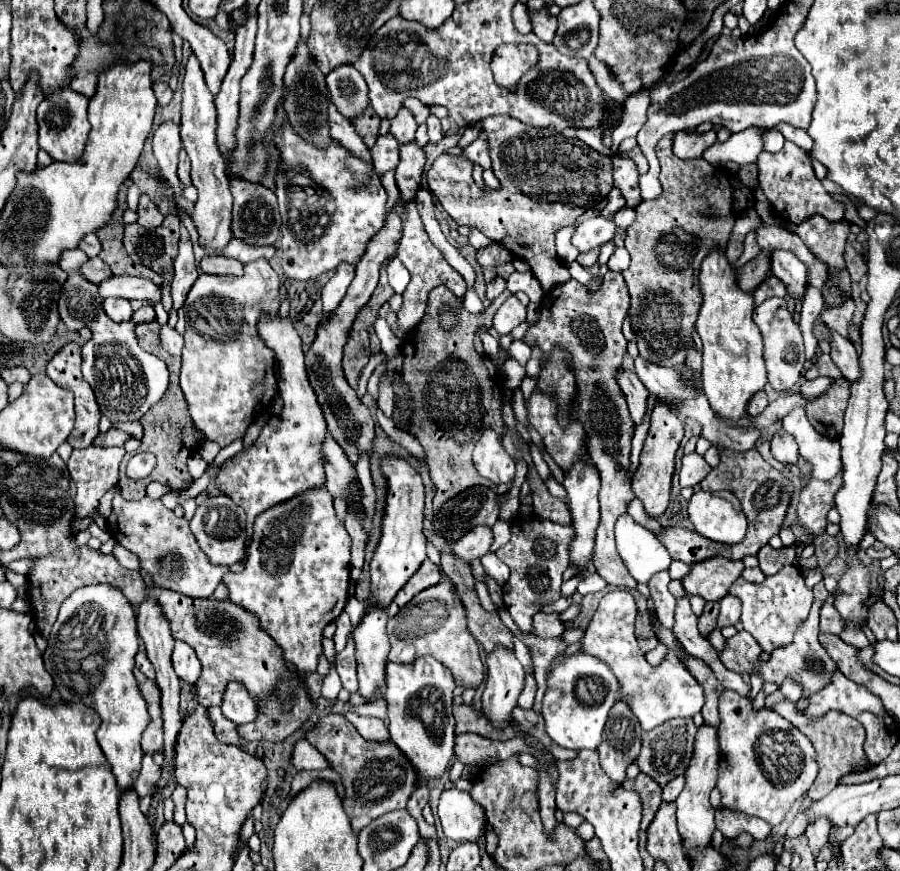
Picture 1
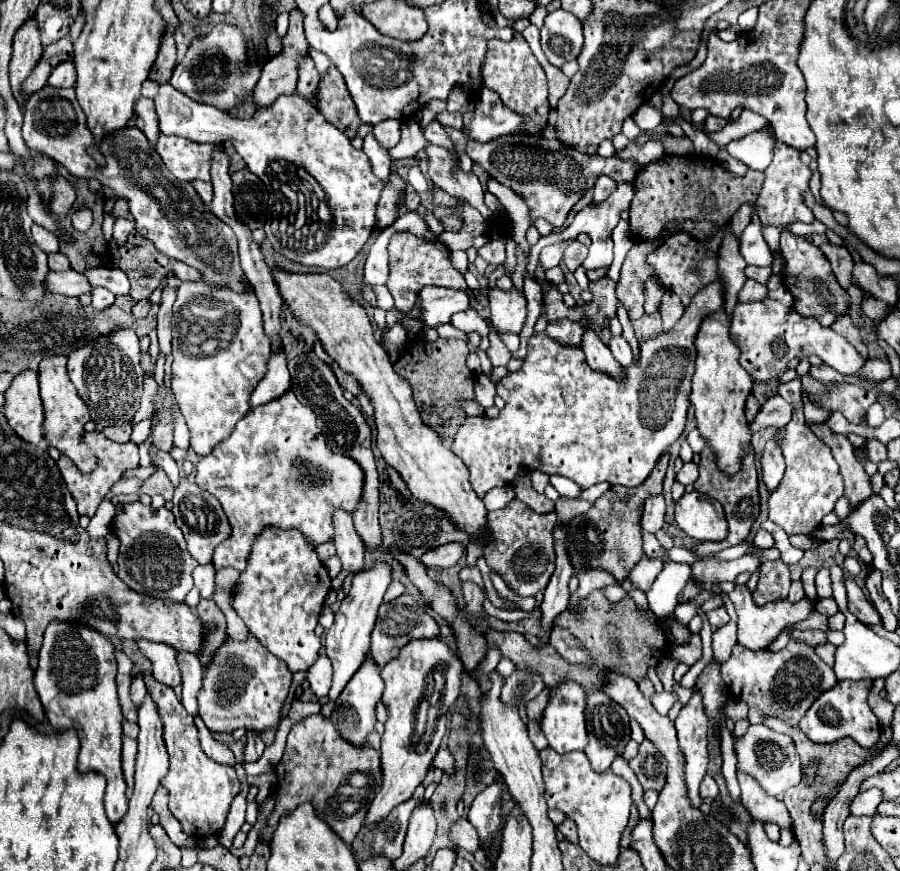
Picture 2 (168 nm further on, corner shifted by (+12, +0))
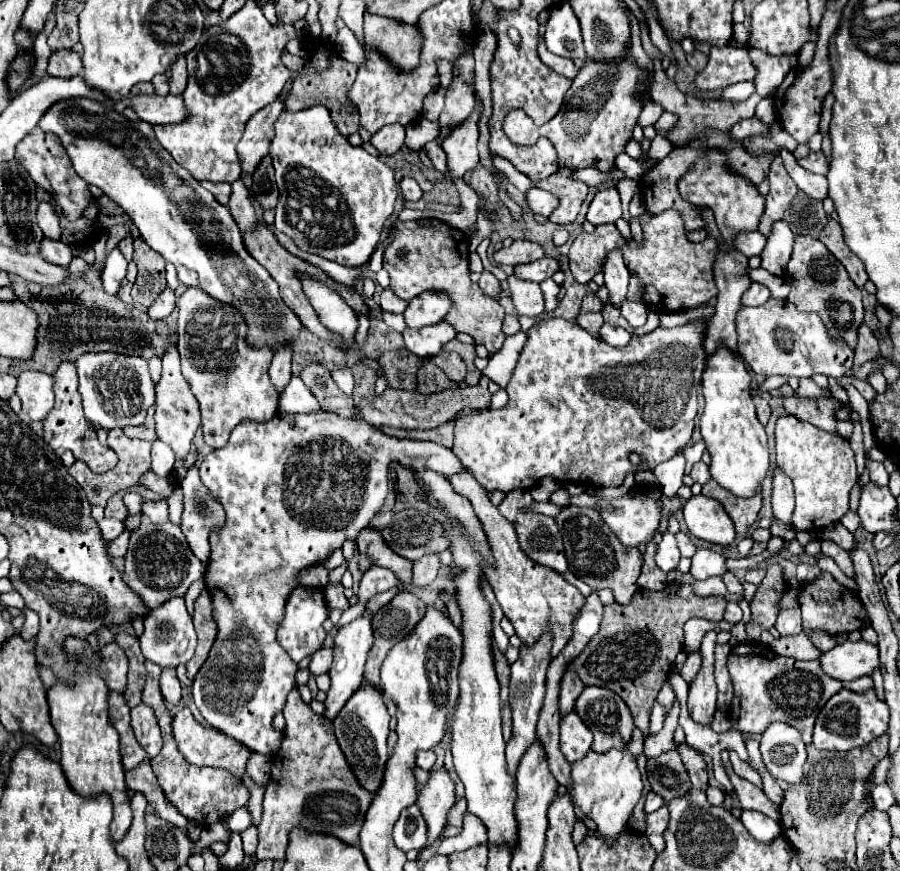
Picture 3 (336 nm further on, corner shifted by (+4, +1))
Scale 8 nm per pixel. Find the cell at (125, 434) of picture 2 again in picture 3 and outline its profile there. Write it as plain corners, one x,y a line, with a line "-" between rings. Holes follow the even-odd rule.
153,408
147,412
145,424
141,424
141,426
137,426
137,428
125,428
123,432
125,432
129,438
141,438
141,440
155,442
155,440
157,440
157,434
155,434
155,422
153,422

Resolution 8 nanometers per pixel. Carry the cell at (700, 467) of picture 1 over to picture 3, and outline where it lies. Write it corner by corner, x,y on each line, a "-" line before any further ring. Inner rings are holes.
697,462
691,470
691,478
693,482
699,482
699,484
707,484
711,480
711,474
709,474
709,466
705,462

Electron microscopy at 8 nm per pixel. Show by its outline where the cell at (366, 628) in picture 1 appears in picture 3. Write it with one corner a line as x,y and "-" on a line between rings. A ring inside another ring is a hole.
363,684
357,692
353,692
353,696
341,708
337,718
333,720
333,726
335,726
335,736
339,740
339,746
343,748
343,754
347,756
359,782
363,784
363,788
375,794
381,784
385,762
389,756
389,750
387,750
389,714
383,702
383,690
375,684

